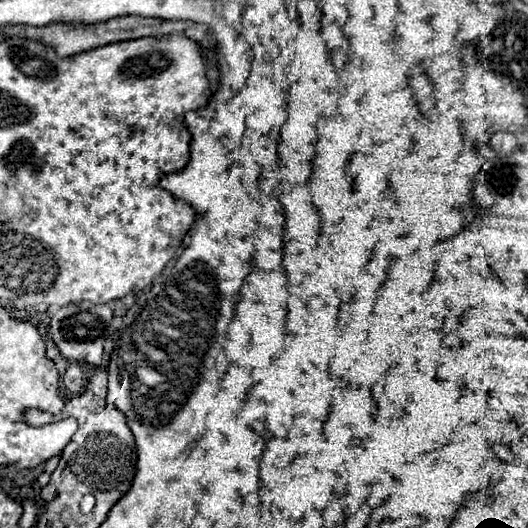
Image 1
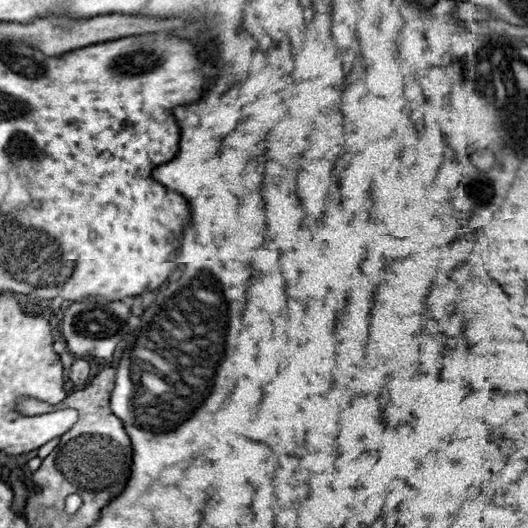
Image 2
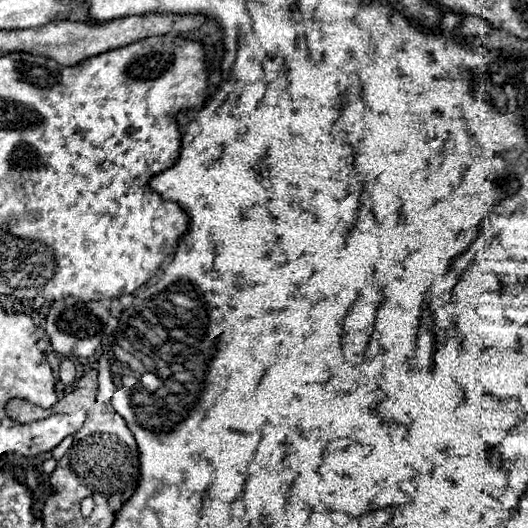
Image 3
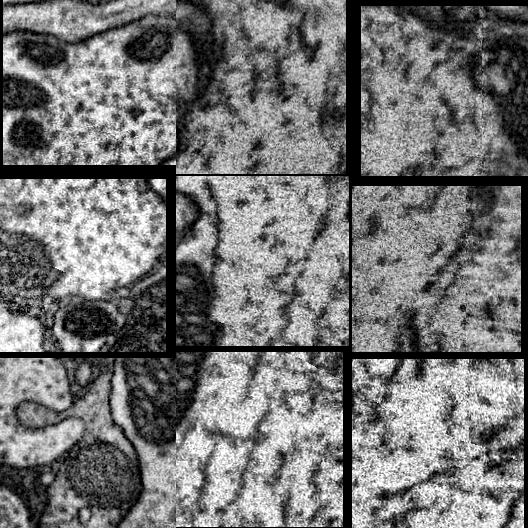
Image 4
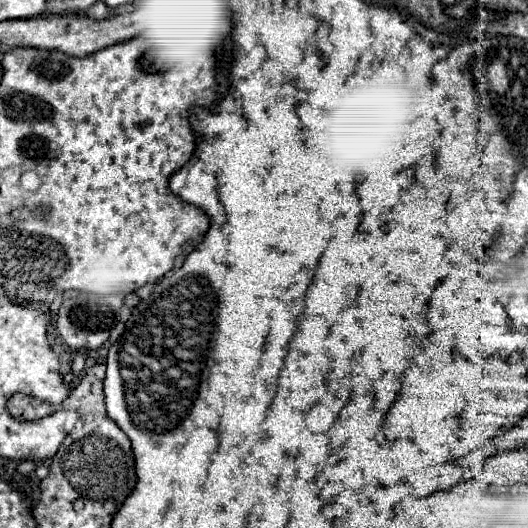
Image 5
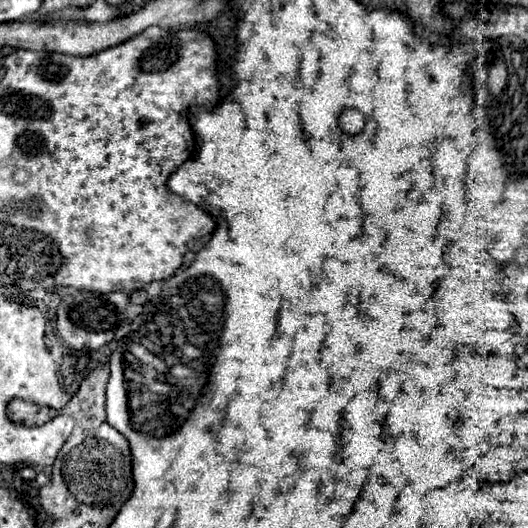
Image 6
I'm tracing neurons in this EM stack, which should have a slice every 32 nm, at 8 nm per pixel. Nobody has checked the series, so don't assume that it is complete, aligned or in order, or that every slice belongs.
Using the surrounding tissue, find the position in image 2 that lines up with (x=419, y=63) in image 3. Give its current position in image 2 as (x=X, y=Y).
(x=415, y=48)

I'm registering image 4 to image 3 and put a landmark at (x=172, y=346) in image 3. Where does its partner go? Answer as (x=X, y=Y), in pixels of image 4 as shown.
(x=185, y=331)

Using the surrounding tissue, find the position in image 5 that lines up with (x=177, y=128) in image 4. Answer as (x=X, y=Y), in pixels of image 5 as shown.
(x=191, y=134)

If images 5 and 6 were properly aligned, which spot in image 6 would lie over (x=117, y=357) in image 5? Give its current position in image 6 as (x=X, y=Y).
(x=121, y=359)

